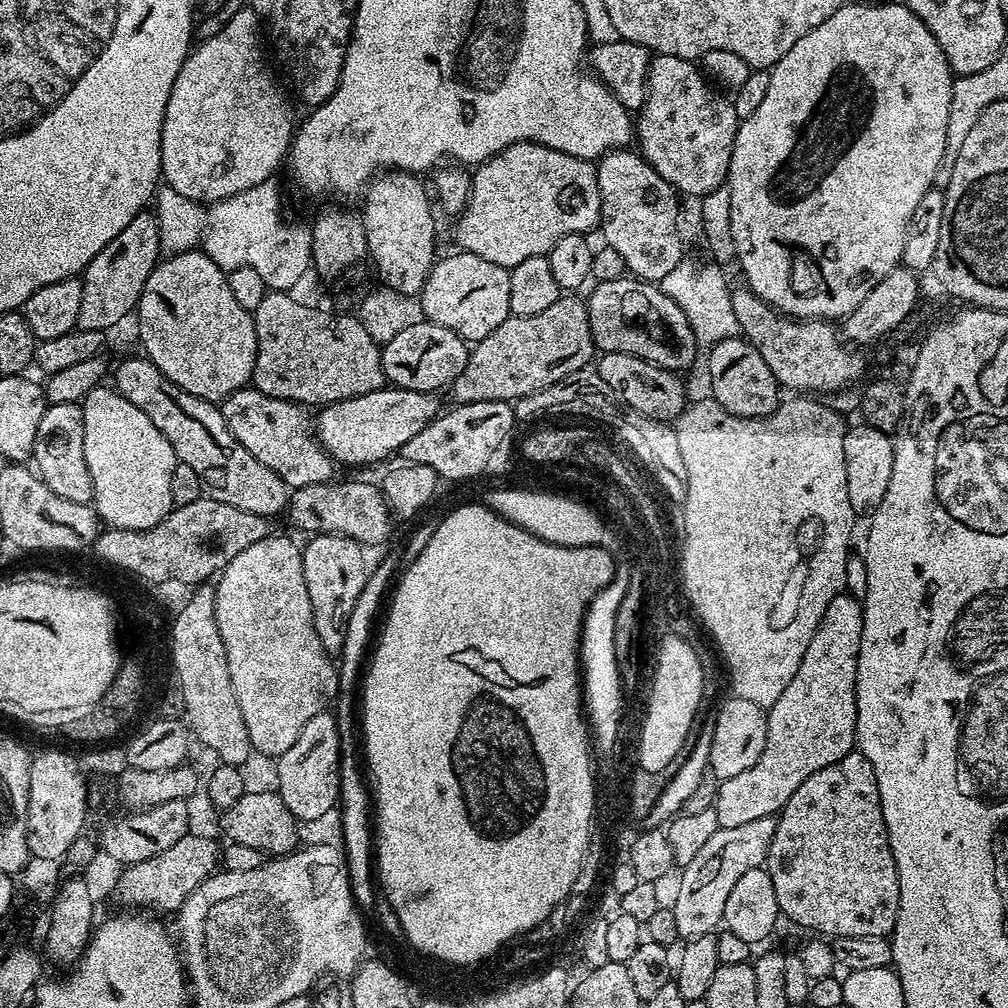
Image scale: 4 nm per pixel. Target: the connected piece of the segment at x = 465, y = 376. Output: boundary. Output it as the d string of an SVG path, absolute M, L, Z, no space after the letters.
M561 295L554 306L542 310L542 314L509 314L498 330L490 330L486 338L475 341L462 374L458 374L456 381L450 385L453 401L456 404L491 400L515 402L562 378L577 375L581 371L579 368L594 353L594 345L587 303L572 296L575 295Z

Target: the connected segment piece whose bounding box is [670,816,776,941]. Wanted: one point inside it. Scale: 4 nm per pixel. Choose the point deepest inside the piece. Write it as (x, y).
(700, 903)

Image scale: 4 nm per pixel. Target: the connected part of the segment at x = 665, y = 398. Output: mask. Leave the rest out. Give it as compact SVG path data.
M605 352L599 358L599 383L633 413L649 416L651 420L668 422L684 411L684 388L680 385L681 377L677 373L651 364L648 360L631 356L628 352Z

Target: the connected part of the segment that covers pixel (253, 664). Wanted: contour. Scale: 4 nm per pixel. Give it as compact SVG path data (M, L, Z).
M278 534L268 535L242 550L229 562L219 573L214 587L216 625L226 646L226 662L230 666L234 698L238 698L242 718L246 718L246 734L250 734L255 751L278 758L286 754L290 746L294 746L298 734L302 734L302 726L306 726L310 718L325 711L337 699L340 682L337 665L322 642L318 642L314 618L308 610L301 545Z

